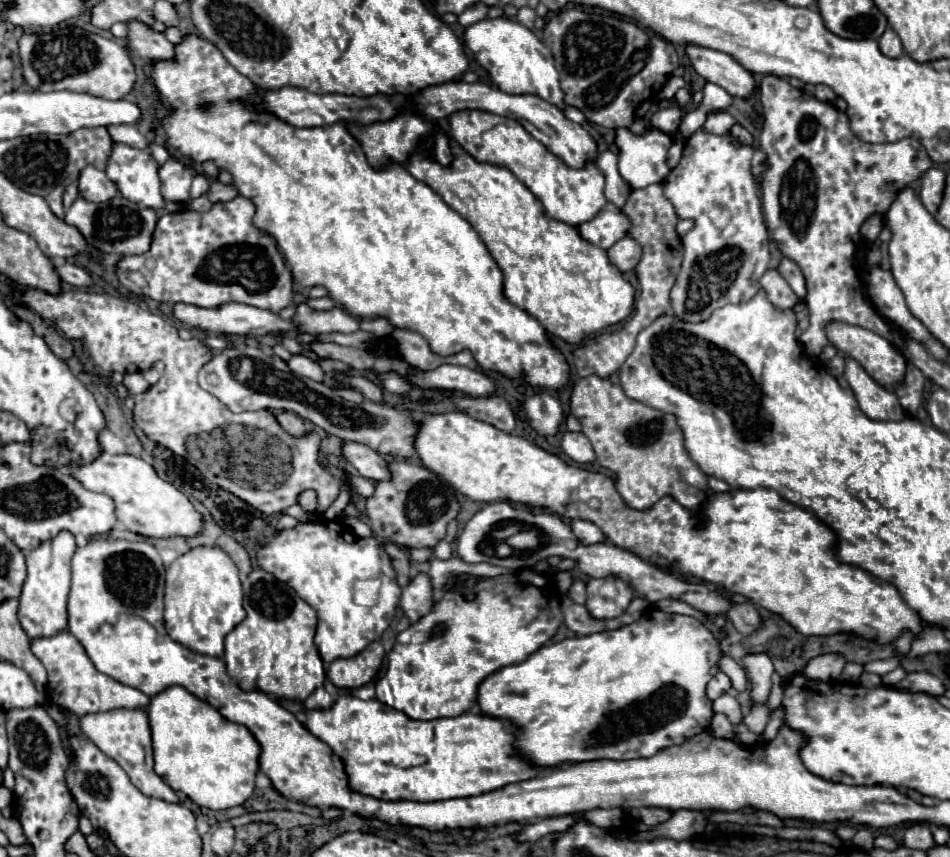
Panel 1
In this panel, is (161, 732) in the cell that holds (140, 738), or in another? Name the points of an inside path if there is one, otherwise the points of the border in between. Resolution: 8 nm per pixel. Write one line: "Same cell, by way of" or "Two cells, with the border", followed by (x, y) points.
Two cells, with the border (145, 709), (148, 713), (152, 733), (154, 770), (158, 776), (164, 779), (166, 784), (169, 784), (180, 794)

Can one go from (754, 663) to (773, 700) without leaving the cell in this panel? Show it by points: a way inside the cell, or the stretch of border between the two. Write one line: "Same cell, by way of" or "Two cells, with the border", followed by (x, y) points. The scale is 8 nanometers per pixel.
Two cells, with the border (767, 703), (773, 686), (772, 675), (773, 673), (775, 673)

